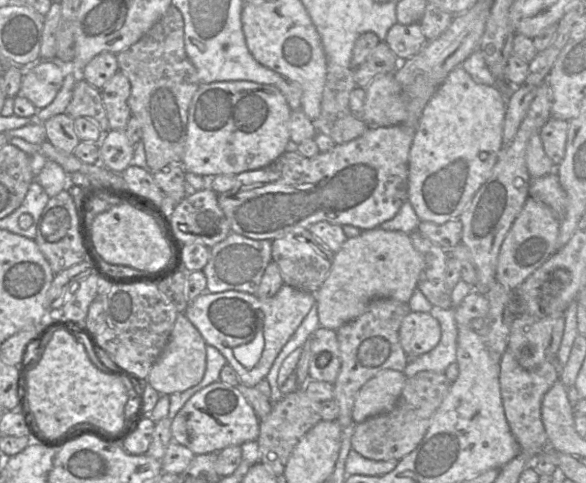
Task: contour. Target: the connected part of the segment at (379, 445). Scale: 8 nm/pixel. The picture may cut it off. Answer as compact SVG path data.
M421 371L411 377L406 377L401 395L390 411L356 424L351 438L352 449L371 460L402 459L423 440L436 410L449 391L451 383L445 374L433 371Z

